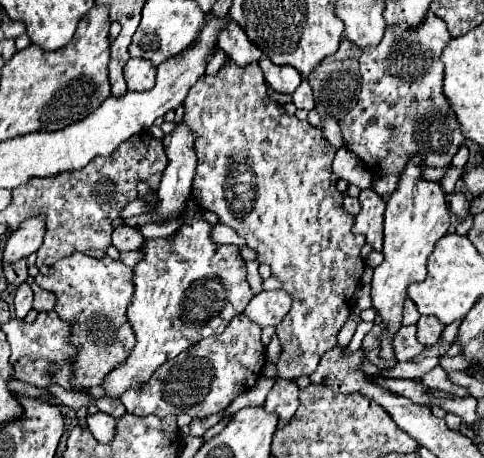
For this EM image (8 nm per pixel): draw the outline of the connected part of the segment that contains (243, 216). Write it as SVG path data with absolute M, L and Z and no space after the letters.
M235 62L223 66L215 76L201 76L195 86L191 86L185 102L183 102L183 108L185 108L185 118L183 122L189 126L189 130L195 134L195 152L197 152L197 174L195 174L195 180L193 180L193 196L197 198L197 202L201 204L203 210L211 210L213 214L217 214L219 218L219 224L225 224L225 226L231 226L241 238L245 238L247 242L247 248L251 248L255 254L257 254L257 262L259 264L267 264L271 268L271 274L283 284L281 288L293 298L293 306L291 310L287 312L287 316L281 320L281 324L277 326L277 338L283 346L283 352L279 356L279 362L277 362L277 370L279 370L279 378L283 379L297 379L303 374L311 374L323 352L329 352L331 348L337 346L337 332L339 328L343 326L343 322L347 320L347 314L349 314L349 302L353 300L353 294L359 286L359 280L361 280L361 274L363 274L363 268L365 268L365 262L361 258L361 248L365 244L363 236L355 236L351 234L351 226L353 226L353 216L349 216L345 210L343 210L343 196L341 192L337 192L335 184L331 182L331 162L333 162L333 156L335 156L335 148L327 142L327 138L323 136L323 130L321 128L315 128L309 124L309 120L299 120L295 116L287 116L277 102L273 102L269 96L267 96L267 84L265 84L265 78L263 78L263 72L259 68L257 62L241 68L237 66Z

